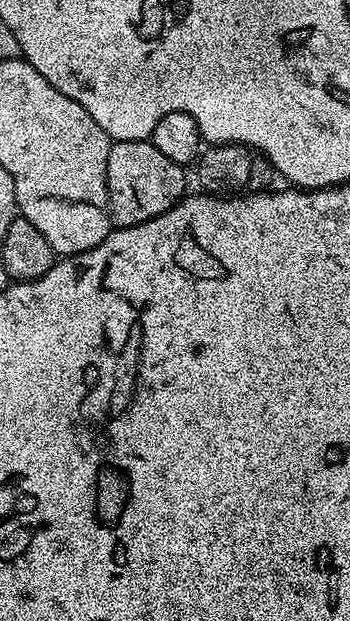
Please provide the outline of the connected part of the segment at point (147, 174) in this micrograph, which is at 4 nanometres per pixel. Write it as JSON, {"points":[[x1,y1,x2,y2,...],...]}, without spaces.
{"points":[[118,140,110,143,107,154,107,198,109,223,113,228,139,226,151,218,159,218,186,195,186,169,171,162,149,140]]}

